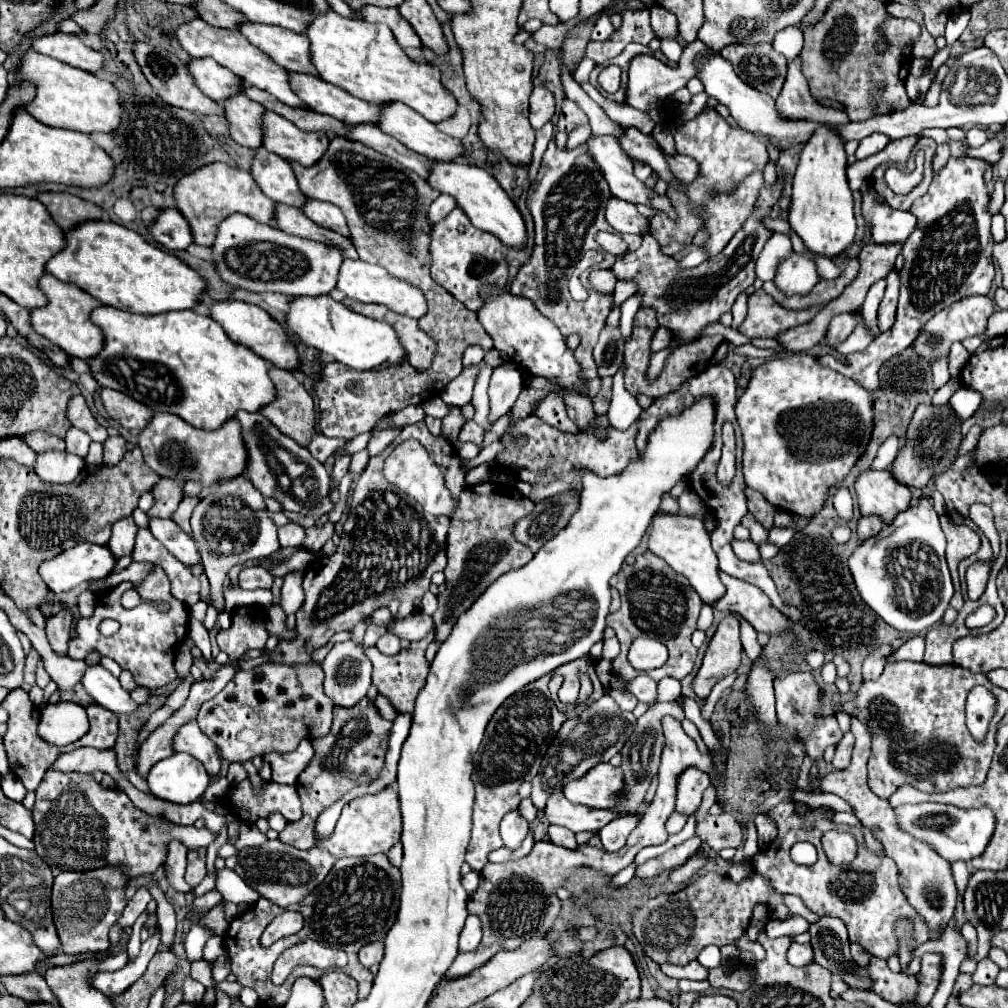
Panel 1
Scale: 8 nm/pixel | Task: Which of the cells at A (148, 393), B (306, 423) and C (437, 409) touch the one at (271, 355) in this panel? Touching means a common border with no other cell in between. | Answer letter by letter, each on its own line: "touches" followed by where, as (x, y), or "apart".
A: touches (239, 342)
B: touches (280, 368)
C: apart

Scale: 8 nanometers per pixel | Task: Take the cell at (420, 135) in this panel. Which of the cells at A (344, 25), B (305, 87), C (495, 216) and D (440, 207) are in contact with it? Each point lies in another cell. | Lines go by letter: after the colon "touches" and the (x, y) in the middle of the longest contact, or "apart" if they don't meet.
A: touches (412, 109)
B: touches (380, 115)
C: touches (446, 162)
D: apart

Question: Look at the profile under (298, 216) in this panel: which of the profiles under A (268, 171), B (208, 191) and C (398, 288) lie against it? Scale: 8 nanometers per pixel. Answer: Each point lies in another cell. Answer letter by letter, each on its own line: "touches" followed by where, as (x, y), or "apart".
A: touches (289, 205)
B: touches (274, 214)
C: touches (351, 258)

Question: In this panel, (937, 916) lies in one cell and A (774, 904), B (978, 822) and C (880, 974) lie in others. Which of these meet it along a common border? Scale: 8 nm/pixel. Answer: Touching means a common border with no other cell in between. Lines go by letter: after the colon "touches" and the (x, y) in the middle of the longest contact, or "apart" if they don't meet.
A: touches (906, 898)
B: touches (919, 839)
C: apart

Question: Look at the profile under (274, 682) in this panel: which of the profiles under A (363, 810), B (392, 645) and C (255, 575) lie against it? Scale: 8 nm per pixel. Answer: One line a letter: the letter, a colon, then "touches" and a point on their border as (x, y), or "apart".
A: apart
B: apart
C: apart

